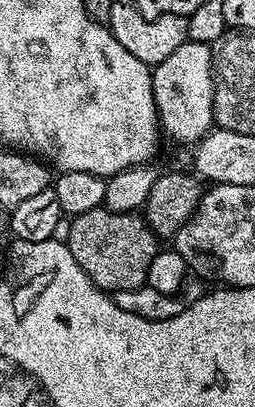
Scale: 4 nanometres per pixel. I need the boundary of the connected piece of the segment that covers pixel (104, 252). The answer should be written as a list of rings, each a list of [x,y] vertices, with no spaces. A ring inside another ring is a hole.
[[[105,206],[96,210],[88,210],[88,214],[80,214],[69,221],[70,229],[64,235],[68,250],[72,250],[72,258],[92,278],[97,288],[107,294],[120,290],[136,290],[145,285],[148,278],[148,266],[152,266],[152,258],[160,250],[159,237],[148,226],[145,215],[138,212],[113,212]]]

